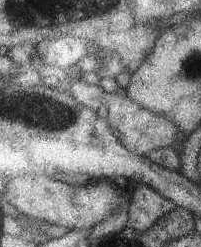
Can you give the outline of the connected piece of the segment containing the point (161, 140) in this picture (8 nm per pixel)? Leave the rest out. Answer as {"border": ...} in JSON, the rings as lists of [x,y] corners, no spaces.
{"border":[[[106,93],[106,104],[110,107],[107,117],[120,135],[124,144],[135,153],[148,156],[159,147],[171,146],[175,150],[183,150],[184,143],[179,139],[179,129],[175,123],[167,121],[168,117],[156,114],[154,111],[141,109],[140,105],[127,96],[116,93]]]}

